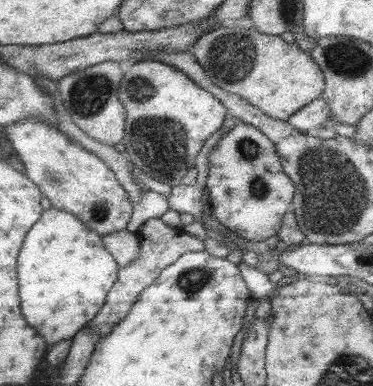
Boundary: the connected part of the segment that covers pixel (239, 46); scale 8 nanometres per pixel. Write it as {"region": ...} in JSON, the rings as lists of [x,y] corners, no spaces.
{"region":[[[247,24],[216,26],[200,36],[190,51],[219,88],[237,94],[280,121],[320,98],[324,91],[324,74],[310,53],[283,41],[281,35],[263,34]]]}

